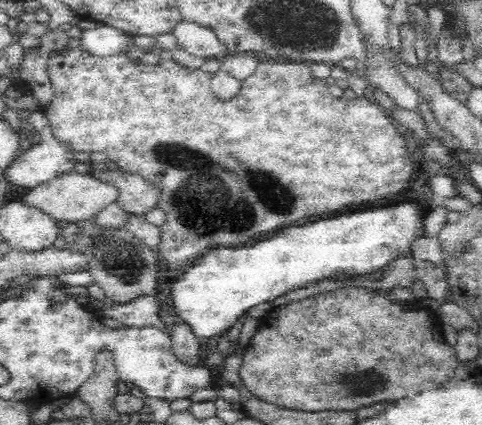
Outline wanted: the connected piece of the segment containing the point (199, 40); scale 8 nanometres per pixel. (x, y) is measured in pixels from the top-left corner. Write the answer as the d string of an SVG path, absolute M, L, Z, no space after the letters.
M181 21L172 33L176 36L179 47L193 56L201 56L206 60L211 58L222 60L227 56L226 48L214 30L194 22Z

